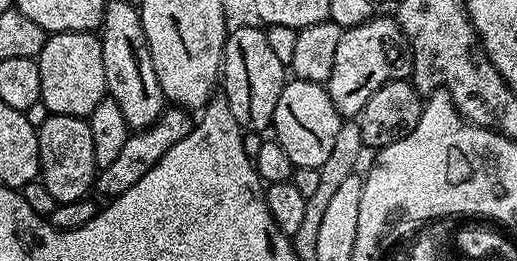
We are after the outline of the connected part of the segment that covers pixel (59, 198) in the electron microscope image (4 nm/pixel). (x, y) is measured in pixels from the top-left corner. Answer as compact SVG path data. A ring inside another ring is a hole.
M52 116L47 119L45 126L37 129L39 134L39 174L41 180L57 204L77 202L84 199L92 191L97 175L95 159L93 158L93 134L90 123L82 116Z

